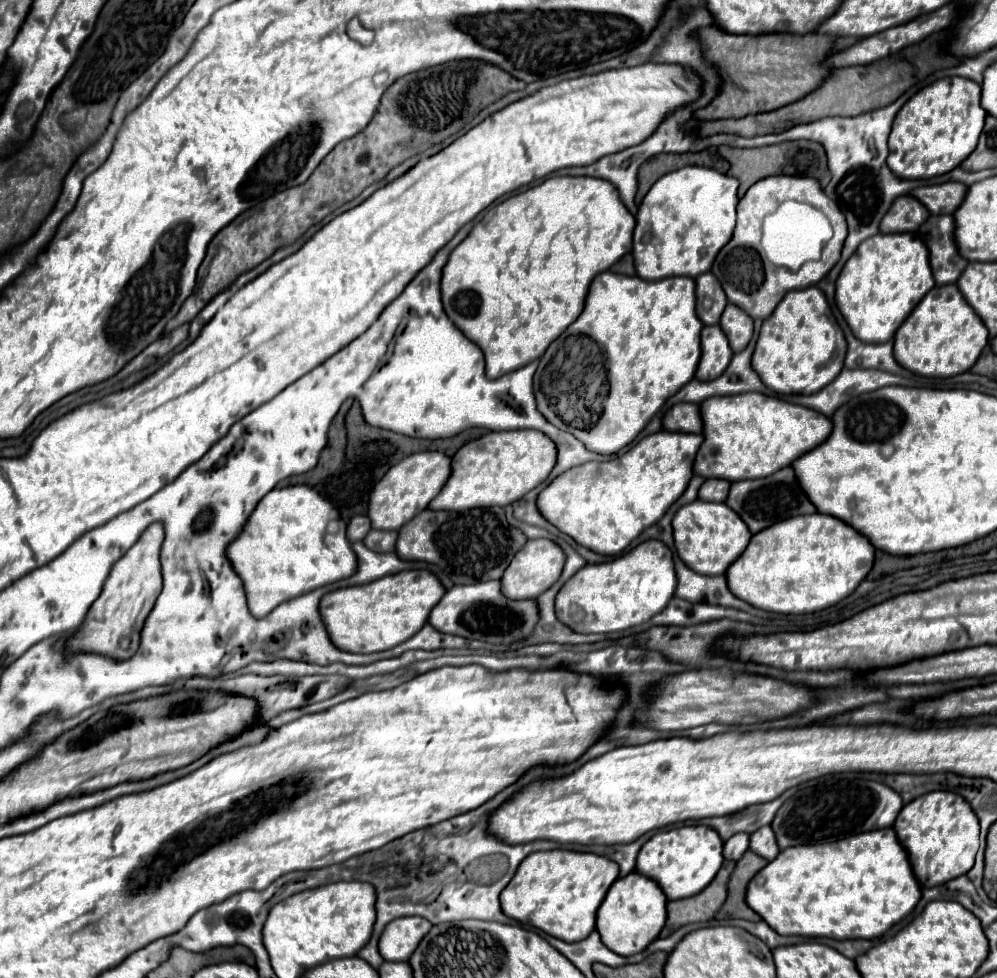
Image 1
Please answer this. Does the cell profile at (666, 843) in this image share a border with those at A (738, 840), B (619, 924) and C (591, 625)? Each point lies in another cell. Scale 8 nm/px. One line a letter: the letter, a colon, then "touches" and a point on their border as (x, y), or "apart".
A: touches (722, 850)
B: touches (655, 883)
C: apart

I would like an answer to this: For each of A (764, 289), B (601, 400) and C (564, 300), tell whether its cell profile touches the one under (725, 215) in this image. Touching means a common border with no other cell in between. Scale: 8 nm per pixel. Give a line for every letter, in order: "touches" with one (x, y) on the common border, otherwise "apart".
A: touches (731, 236)
B: touches (664, 277)
C: touches (633, 234)

